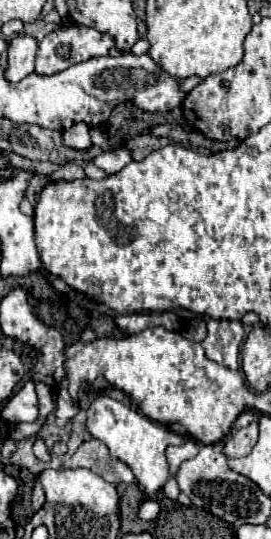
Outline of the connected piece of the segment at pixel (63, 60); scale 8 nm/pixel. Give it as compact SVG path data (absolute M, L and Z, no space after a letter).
M82 24L60 26L58 30L46 34L46 38L40 42L40 48L36 54L36 72L60 72L92 56L108 56L108 50L112 46L114 46L112 36L102 34L90 26L82 26Z

